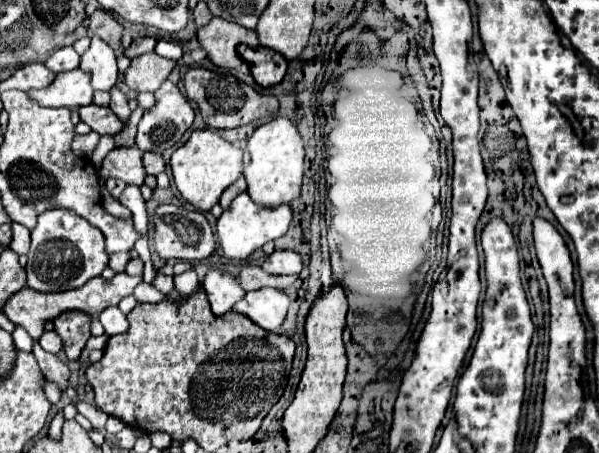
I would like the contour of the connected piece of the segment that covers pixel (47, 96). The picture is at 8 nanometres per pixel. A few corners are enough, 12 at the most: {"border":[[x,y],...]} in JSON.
{"border":[[57,73],[45,89],[27,91],[43,107],[83,107],[93,99],[89,73]]}

